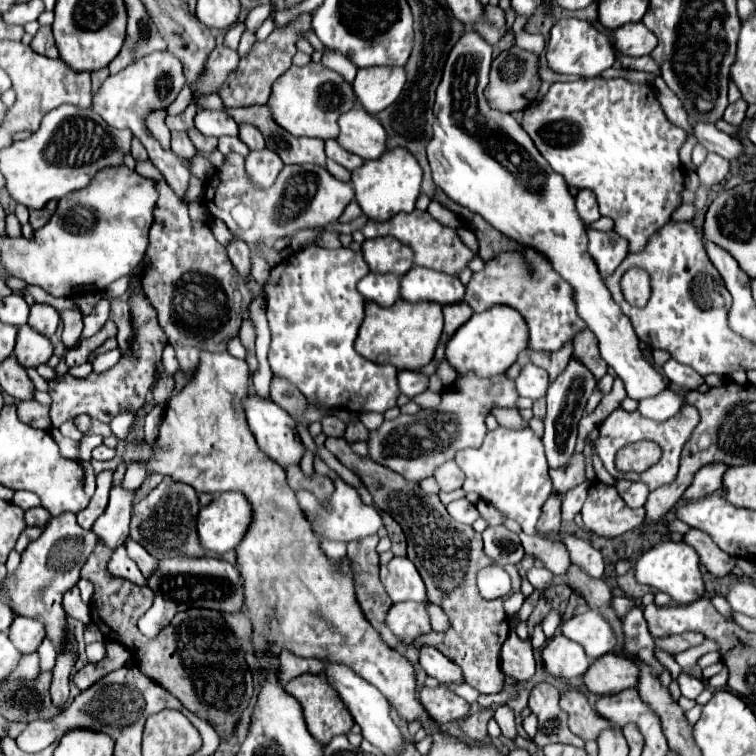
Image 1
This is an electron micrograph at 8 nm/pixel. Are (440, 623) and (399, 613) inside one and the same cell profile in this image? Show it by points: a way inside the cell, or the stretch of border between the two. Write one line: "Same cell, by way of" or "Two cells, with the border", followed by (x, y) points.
Two cells, with the border (429, 603), (427, 609), (429, 610), (432, 631)

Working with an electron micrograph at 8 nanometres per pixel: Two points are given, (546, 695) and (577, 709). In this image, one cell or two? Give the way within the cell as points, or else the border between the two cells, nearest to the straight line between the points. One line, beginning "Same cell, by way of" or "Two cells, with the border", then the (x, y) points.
Two cells, with the border (564, 709), (567, 712), (567, 717), (569, 717), (570, 730), (585, 741)

